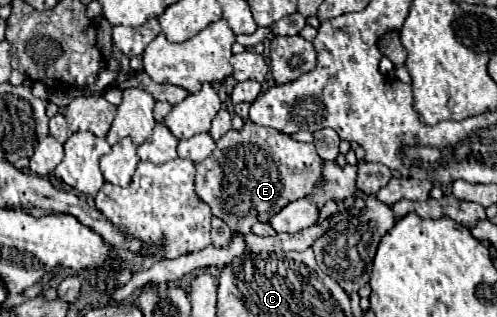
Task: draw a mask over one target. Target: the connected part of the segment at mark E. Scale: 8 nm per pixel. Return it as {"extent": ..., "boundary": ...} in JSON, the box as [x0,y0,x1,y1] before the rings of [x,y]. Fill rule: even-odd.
{"extent":[196,122,324,234],"boundary":[[[246,122],[242,130],[226,132],[216,142],[216,150],[196,164],[196,194],[212,208],[212,214],[222,218],[232,230],[248,234],[256,222],[268,222],[286,204],[310,196],[314,186],[322,182],[322,164],[324,160],[318,156],[314,144],[296,142],[284,132]]]}

